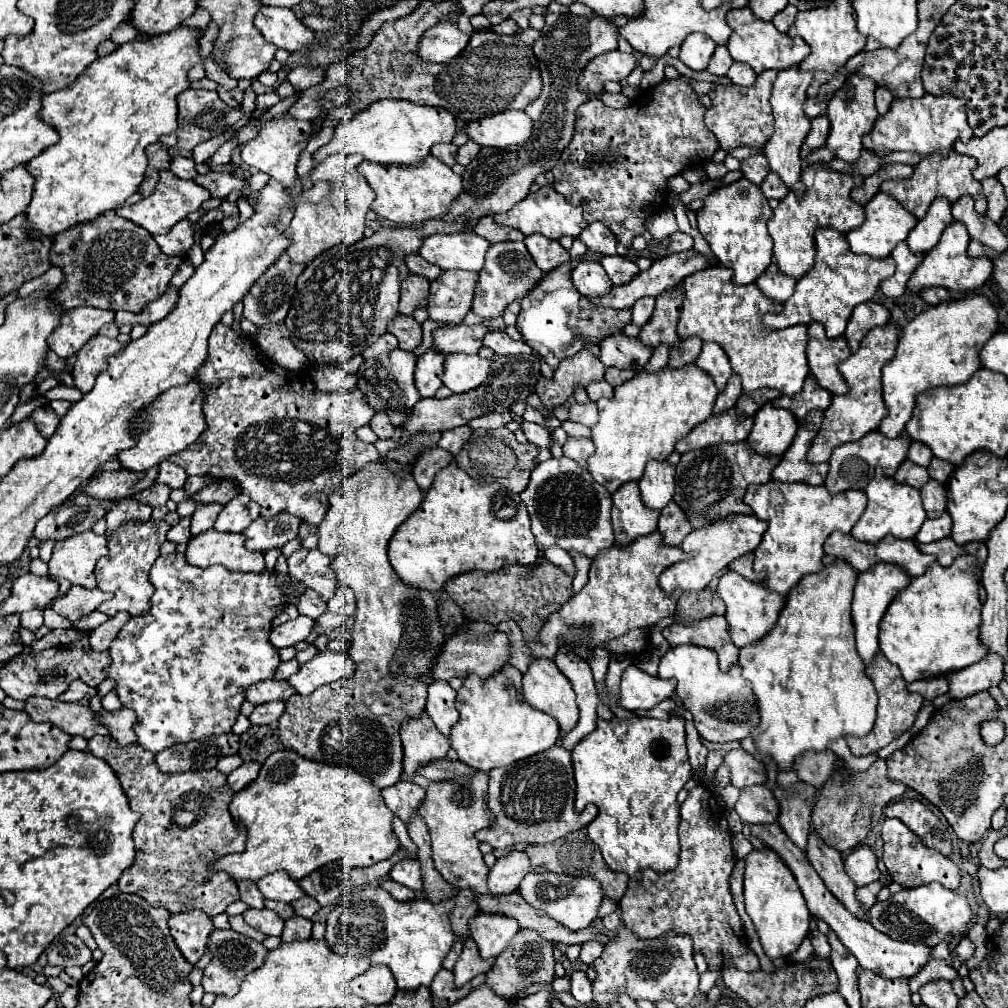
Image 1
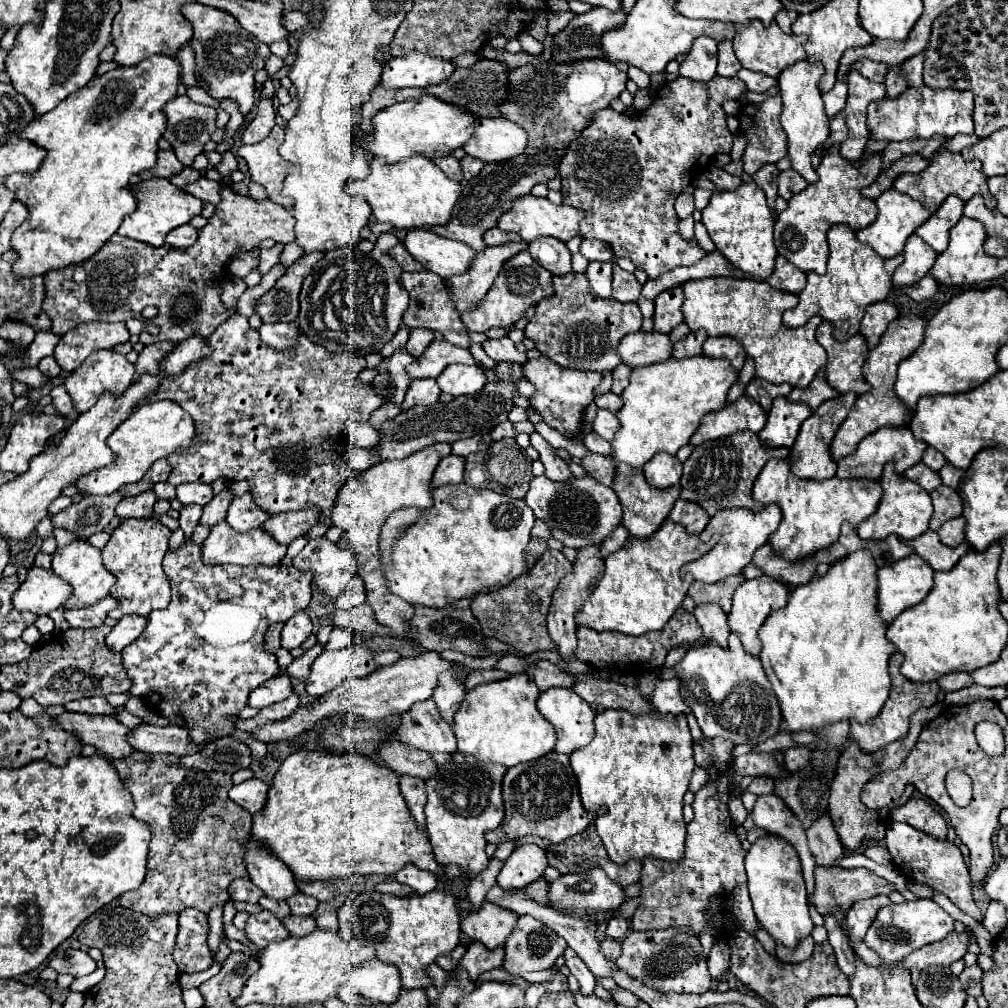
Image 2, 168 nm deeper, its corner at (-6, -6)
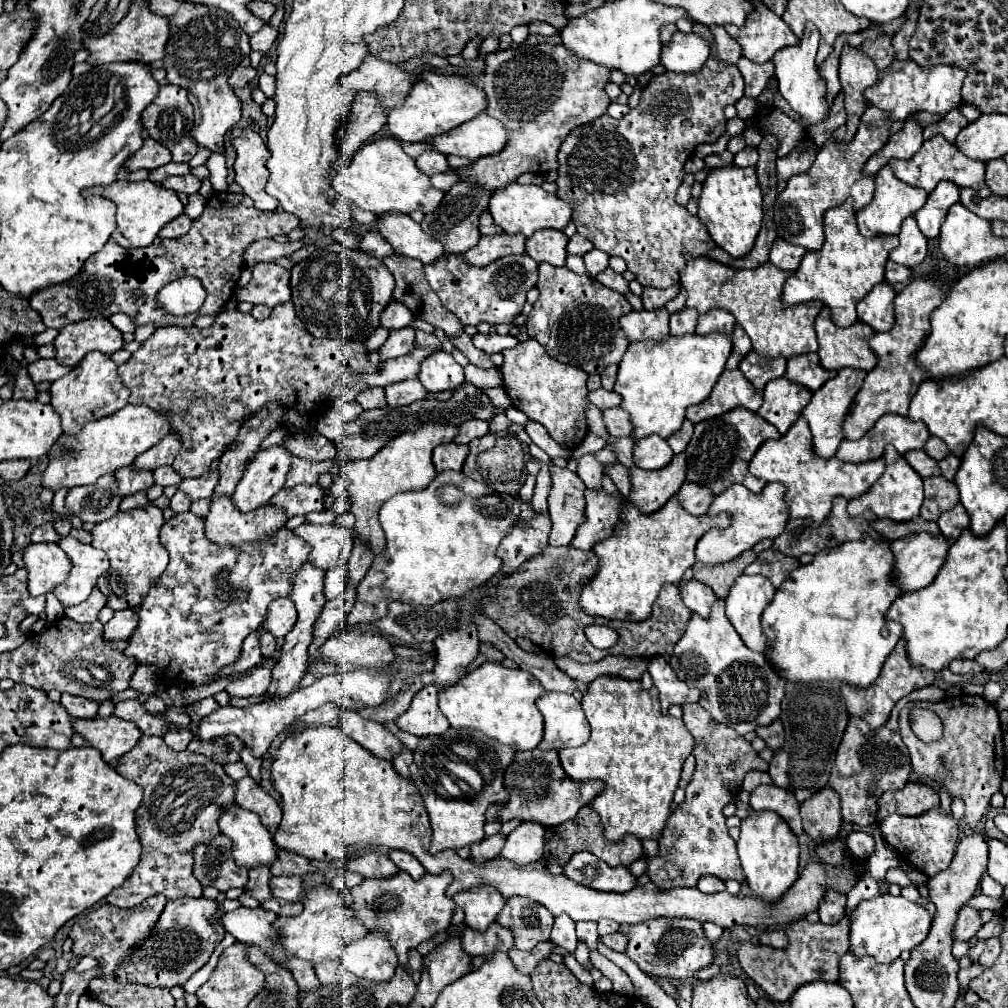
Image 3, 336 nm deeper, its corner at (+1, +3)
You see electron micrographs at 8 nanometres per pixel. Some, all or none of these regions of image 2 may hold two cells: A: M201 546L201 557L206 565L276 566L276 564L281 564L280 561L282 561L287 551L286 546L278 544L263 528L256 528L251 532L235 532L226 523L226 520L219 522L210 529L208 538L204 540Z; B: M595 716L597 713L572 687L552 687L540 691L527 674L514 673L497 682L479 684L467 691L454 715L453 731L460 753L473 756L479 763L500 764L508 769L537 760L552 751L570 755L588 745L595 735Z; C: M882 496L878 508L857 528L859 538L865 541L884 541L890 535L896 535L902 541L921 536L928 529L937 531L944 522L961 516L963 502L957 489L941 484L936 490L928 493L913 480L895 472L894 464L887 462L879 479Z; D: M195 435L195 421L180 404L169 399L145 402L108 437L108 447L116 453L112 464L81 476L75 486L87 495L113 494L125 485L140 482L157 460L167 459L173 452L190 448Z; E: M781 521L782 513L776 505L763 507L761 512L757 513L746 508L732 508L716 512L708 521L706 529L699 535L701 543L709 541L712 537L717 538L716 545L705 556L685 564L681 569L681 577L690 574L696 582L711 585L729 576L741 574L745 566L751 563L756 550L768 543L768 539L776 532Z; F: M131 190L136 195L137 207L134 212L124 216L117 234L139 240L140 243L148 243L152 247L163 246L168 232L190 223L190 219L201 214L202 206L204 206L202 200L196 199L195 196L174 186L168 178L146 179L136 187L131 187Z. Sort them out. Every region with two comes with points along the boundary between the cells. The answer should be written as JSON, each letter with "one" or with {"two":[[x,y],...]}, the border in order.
{"A":"one","B":{"two":[[541,691],[537,696],[536,706],[555,730],[554,750]]},"C":{"two":[[929,493],[932,504],[932,514],[928,522],[929,528]]},"D":"one","E":"one","F":"one"}

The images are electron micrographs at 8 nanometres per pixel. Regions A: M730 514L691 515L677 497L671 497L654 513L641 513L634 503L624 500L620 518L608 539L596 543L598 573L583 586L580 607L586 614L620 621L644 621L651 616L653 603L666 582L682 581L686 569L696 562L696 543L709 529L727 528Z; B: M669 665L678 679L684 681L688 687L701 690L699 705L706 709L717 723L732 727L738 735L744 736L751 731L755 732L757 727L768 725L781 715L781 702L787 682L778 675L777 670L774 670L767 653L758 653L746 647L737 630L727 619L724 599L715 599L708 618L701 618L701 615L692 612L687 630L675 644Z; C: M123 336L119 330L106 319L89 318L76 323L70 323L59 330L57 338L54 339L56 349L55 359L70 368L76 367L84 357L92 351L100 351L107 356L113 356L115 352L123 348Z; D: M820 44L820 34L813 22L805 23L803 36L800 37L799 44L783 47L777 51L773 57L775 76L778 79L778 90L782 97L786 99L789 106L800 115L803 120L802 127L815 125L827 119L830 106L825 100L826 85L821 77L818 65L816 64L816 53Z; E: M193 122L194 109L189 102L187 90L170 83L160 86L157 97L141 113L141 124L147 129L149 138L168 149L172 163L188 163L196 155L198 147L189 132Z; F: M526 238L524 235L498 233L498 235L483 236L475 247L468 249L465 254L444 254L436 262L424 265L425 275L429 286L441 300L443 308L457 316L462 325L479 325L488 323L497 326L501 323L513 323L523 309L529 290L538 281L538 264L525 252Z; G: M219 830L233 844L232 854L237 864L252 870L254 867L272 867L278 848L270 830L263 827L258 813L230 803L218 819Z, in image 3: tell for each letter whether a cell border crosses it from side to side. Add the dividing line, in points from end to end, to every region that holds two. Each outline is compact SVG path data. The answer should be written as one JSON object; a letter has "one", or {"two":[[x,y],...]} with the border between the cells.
{"A":"one","B":"one","C":"one","D":"one","E":"one","F":{"two":[[525,252],[506,254],[477,267],[471,264],[464,254]]},"G":"one"}

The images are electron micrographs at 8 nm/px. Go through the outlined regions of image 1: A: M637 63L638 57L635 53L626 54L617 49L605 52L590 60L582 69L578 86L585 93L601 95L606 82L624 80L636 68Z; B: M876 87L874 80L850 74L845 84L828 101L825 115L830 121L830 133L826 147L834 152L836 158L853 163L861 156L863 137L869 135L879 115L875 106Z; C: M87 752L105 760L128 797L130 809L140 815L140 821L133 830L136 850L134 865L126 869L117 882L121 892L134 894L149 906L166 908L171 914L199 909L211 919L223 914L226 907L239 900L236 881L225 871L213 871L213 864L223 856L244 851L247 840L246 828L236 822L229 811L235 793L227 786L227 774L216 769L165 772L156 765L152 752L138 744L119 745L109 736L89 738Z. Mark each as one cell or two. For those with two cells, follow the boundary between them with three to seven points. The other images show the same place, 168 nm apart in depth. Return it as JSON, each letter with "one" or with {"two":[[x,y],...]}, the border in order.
{"A":"one","B":"one","C":"one"}

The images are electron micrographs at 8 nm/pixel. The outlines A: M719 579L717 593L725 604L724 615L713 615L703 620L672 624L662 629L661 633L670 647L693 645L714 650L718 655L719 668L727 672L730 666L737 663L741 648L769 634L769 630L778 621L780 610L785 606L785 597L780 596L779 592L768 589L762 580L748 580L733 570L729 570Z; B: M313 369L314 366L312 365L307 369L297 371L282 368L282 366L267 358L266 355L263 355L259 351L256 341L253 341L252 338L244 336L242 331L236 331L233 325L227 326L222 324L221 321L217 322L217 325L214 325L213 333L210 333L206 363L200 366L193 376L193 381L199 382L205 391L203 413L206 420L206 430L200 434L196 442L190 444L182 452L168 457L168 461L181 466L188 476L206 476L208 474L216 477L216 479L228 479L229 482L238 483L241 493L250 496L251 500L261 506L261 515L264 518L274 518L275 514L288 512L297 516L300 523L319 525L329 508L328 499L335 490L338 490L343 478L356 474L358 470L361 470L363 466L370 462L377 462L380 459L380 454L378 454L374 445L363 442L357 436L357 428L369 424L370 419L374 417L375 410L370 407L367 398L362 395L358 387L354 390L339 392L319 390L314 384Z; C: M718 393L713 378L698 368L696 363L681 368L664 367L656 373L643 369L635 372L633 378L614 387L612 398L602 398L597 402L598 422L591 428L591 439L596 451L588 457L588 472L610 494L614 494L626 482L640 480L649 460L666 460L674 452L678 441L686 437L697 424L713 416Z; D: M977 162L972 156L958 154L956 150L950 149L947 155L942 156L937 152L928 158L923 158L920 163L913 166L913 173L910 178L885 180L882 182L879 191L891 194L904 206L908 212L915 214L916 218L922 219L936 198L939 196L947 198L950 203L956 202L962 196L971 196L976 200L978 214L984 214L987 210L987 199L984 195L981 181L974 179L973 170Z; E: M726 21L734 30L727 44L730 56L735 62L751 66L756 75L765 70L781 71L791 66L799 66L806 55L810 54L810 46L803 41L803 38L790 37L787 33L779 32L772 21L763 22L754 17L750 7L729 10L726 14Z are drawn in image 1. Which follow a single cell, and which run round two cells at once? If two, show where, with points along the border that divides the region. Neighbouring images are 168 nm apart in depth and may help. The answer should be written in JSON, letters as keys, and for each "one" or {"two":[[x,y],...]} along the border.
{"A":{"two":[[723,615],[727,623],[729,637],[740,648]]},"B":"one","C":"one","D":"one","E":"one"}

